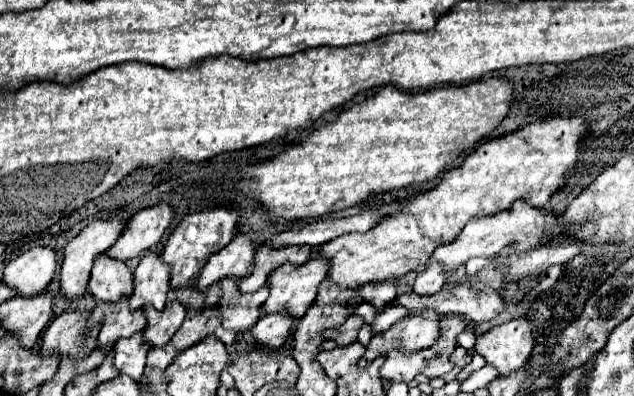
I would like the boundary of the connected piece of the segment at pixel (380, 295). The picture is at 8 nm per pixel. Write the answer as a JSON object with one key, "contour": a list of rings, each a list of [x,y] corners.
{"contour":[[[379,282],[379,284],[367,284],[359,288],[359,294],[363,302],[375,306],[375,308],[385,308],[389,306],[395,296],[397,296],[397,284],[395,282]]]}

